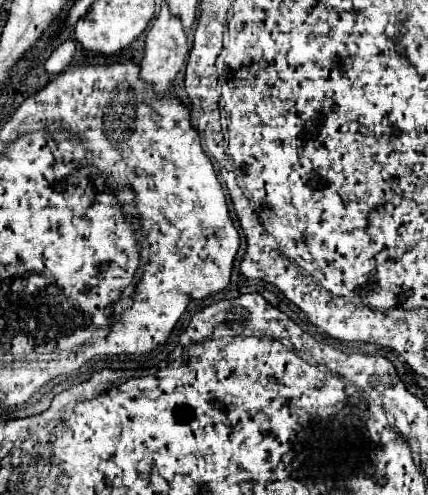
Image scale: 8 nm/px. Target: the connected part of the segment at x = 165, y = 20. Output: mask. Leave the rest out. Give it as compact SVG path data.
M163 1L159 17L155 19L155 23L149 29L147 39L145 39L145 57L141 61L141 79L151 81L155 85L155 93L159 93L159 95L167 93L167 89L171 87L175 75L179 73L187 53L189 53L189 43L187 43L187 35L181 25L181 19L171 15L169 5Z

